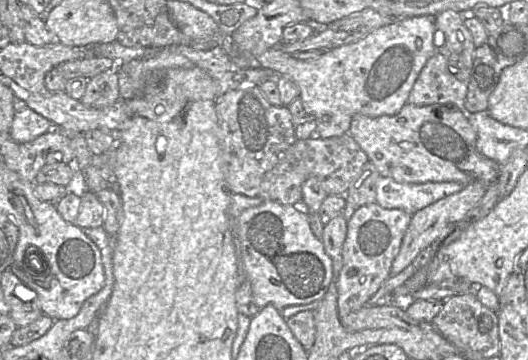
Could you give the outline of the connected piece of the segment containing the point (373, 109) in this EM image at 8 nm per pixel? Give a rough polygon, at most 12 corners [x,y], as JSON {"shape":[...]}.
{"shape":[[435,17],[299,60],[254,57],[296,83],[315,136],[397,114],[437,52]]}

